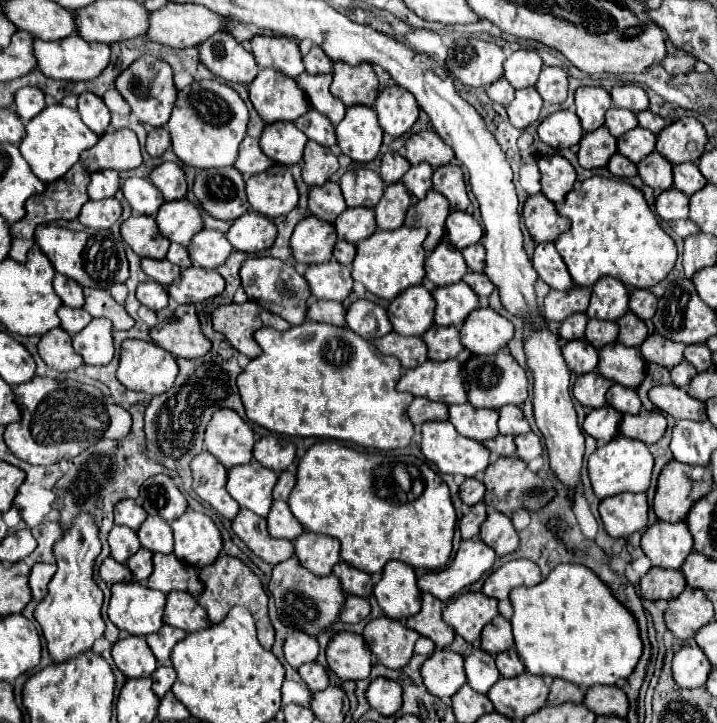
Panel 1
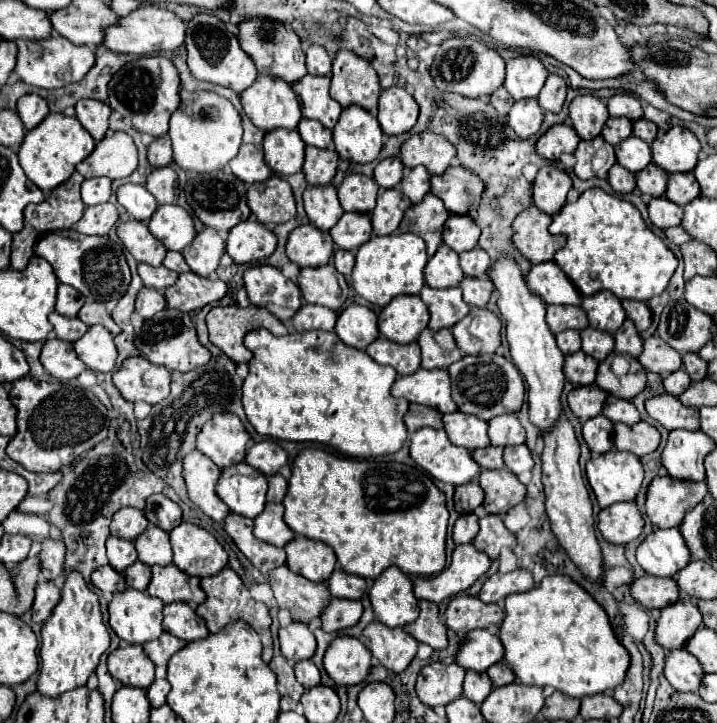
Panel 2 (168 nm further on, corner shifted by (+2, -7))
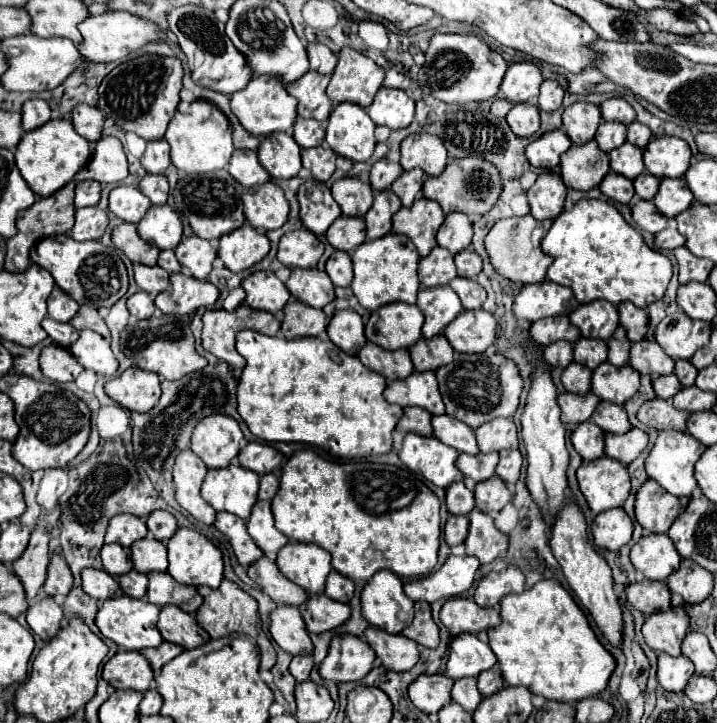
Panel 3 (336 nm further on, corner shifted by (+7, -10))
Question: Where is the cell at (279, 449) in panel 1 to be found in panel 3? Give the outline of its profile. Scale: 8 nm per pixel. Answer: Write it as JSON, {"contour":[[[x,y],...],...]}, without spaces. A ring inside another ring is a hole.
{"contour":[[[254,441],[254,443],[248,443],[244,449],[240,449],[238,461],[242,467],[246,467],[258,475],[264,475],[276,467],[282,467],[284,455],[266,443]]]}

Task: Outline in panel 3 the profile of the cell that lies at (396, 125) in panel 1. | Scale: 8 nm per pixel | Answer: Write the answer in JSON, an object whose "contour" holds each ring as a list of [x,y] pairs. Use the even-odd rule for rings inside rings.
{"contour":[[[380,87],[368,115],[376,125],[386,125],[390,129],[408,127],[414,119],[414,101],[402,89]]]}

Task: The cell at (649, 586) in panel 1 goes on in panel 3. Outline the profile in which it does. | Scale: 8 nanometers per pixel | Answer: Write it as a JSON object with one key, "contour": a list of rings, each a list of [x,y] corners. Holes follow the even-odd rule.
{"contour":[[[640,581],[626,587],[626,595],[632,607],[652,615],[656,611],[666,611],[670,607],[670,591],[662,581]]]}

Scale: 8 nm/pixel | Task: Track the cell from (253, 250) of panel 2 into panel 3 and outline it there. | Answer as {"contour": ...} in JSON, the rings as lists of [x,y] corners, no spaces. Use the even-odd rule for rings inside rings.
{"contour":[[[242,225],[240,229],[220,237],[218,257],[230,271],[238,273],[262,261],[268,255],[268,251],[270,251],[268,237],[264,233],[258,233],[250,225]]]}

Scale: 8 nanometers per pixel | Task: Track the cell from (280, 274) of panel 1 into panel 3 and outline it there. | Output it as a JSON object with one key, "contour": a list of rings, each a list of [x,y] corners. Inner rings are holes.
{"contour":[[[258,271],[242,281],[246,305],[278,315],[290,299],[290,291],[272,271]]]}

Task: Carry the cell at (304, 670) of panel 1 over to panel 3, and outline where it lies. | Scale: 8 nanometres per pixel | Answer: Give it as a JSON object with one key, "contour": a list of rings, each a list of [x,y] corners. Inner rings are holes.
{"contour":[[[298,655],[290,663],[290,673],[294,675],[296,681],[306,681],[310,677],[310,671],[314,667],[312,655]]]}

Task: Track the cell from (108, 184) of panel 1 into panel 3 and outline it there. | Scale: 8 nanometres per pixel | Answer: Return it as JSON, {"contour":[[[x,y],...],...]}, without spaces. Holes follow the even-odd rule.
{"contour":[[[78,181],[76,183],[76,197],[74,207],[90,207],[100,201],[100,183],[98,181]]]}

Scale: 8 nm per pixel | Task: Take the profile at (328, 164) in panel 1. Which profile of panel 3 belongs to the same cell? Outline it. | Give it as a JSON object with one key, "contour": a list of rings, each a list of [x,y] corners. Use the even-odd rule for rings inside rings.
{"contour":[[[312,147],[302,151],[302,163],[312,171],[316,181],[328,181],[336,169],[336,153],[330,147]]]}

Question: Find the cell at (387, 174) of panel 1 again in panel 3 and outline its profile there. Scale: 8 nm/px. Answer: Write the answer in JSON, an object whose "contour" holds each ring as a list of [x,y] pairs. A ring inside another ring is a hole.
{"contour":[[[378,159],[370,169],[370,185],[374,191],[388,189],[398,175],[402,175],[402,167],[398,163],[392,163],[388,159]]]}

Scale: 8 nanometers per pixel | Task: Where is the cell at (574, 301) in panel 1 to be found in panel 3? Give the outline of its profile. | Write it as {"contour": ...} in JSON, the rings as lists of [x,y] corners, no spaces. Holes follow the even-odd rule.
{"contour":[[[558,315],[554,319],[540,319],[538,323],[534,323],[530,327],[530,337],[534,339],[534,343],[540,343],[542,347],[548,347],[554,341],[570,341],[574,343],[580,337],[578,327],[570,325],[568,317]]]}

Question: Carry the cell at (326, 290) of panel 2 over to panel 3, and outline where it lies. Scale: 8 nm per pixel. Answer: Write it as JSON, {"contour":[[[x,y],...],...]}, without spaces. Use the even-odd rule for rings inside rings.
{"contour":[[[292,269],[286,287],[292,293],[292,297],[318,309],[322,309],[336,297],[330,277],[326,275],[326,271],[318,269]]]}

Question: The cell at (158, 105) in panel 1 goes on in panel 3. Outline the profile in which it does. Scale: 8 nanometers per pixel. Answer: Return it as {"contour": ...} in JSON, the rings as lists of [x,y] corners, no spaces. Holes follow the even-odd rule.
{"contour":[[[140,57],[136,61],[120,63],[100,83],[98,109],[106,117],[112,117],[124,131],[132,131],[146,141],[162,139],[180,101],[178,93],[182,89],[182,75],[182,61],[176,57],[158,57],[150,63]]]}

